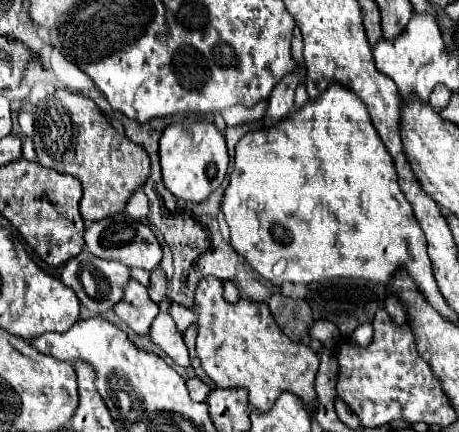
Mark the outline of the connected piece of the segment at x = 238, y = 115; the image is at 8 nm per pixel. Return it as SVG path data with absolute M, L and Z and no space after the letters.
M258 103L258 107L230 107L224 111L224 121L228 125L240 125L240 123L254 123L254 121L260 121L260 111L266 115L266 109L268 109L268 103Z

